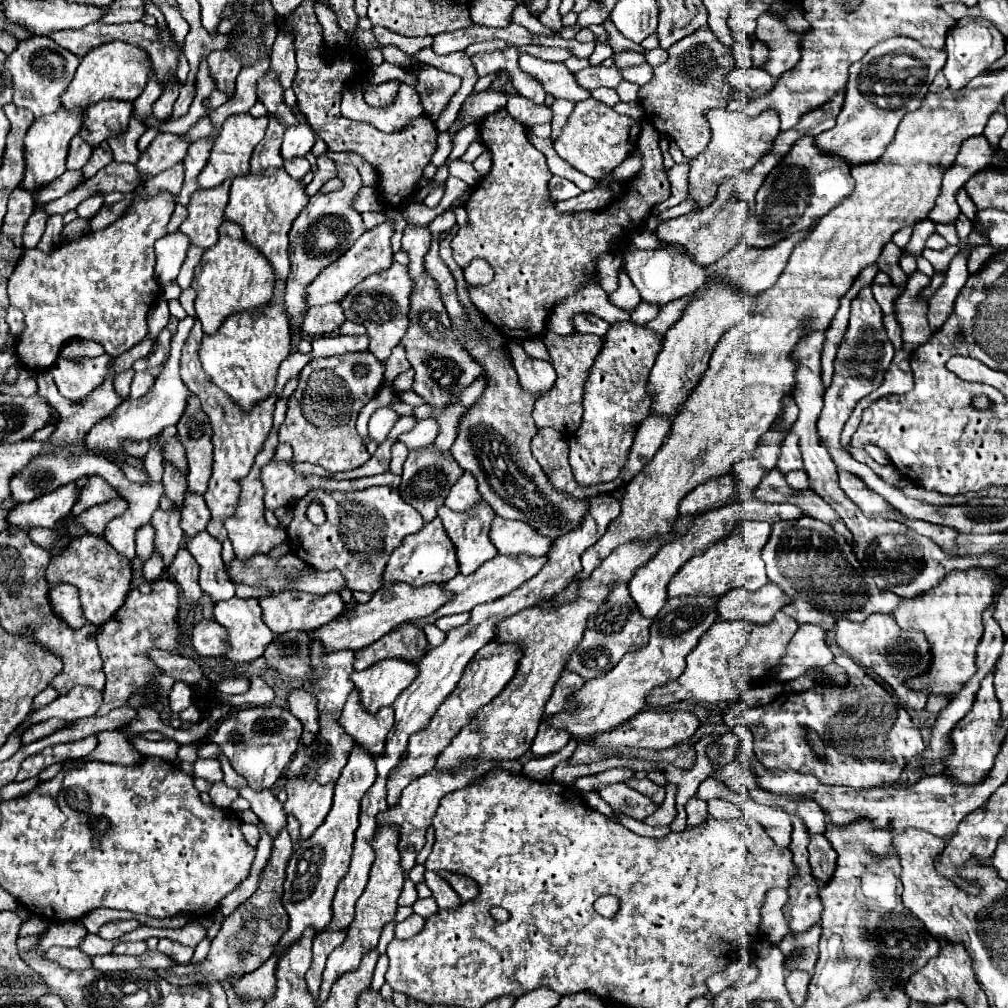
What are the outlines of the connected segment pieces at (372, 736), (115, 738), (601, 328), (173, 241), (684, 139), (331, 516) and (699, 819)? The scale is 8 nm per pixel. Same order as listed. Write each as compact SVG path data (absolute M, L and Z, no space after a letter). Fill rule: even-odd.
M353 689L339 717L339 725L355 739L359 747L377 755L383 753L385 737L393 726L393 720L392 706L381 707L379 711L371 713L363 707L359 689Z
M104 731L97 735L99 745L97 749L79 759L79 761L103 761L103 763L121 763L121 765L131 765L139 761L139 753L131 747L129 739L121 731Z
M579 313L573 323L575 323L575 331L579 331L579 333L593 333L593 335L599 335L599 337L603 337L607 333L607 329L611 327L601 317L597 317L597 315L583 317L583 313Z
M181 231L165 235L154 244L155 276L161 285L175 281L185 261L187 249L189 249L189 239Z
M699 29L677 41L667 53L669 59L653 69L653 81L639 89L639 103L645 107L645 119L651 121L657 131L671 135L685 159L695 159L711 139L711 127L705 117L707 111L727 107L735 93L735 89L725 83L727 73L735 67L733 51L719 43L709 29Z
M369 487L353 493L325 493L319 489L309 491L295 505L293 521L289 523L287 533L291 553L295 553L299 559L319 571L331 571L337 567L343 573L349 589L373 595L383 587L385 565L393 549L397 549L409 533L417 533L423 525L425 523L421 513L405 503L397 489ZM313 501L319 501L327 515L327 521L323 525L313 525L305 513Z
M693 795L687 805L685 805L685 811L687 811L687 823L689 825L699 825L707 819L707 801L699 799L697 795Z

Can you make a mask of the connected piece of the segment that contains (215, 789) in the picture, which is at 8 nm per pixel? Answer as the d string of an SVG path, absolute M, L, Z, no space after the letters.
M219 781L219 783L213 783L213 787L209 791L209 797L211 797L215 807L227 809L231 805L231 801L237 797L237 789L231 789L223 781Z

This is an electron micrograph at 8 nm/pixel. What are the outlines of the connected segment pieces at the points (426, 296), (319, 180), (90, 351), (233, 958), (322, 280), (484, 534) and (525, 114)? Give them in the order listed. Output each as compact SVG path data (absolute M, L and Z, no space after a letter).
M413 227L405 229L402 237L402 249L409 256L409 275L415 281L413 293L411 293L411 311L409 311L409 327L405 337L401 339L401 347L407 353L407 359L411 367L415 369L415 383L413 391L419 393L423 399L427 399L429 405L441 407L449 405L451 397L471 385L479 375L481 367L465 353L463 345L455 341L453 331L451 331L451 321L445 313L437 283L427 275L423 265L425 253L429 250L431 243L431 233L425 227Z
M325 153L317 157L317 167L319 167L319 169L317 169L313 181L305 187L305 193L309 193L309 197L315 195L315 193L319 191L319 187L321 187L327 179L337 177L337 165L335 165L335 161L331 161Z
M73 340L63 347L60 354L62 357L97 357L103 355L103 349L94 341Z
M283 829L277 839L273 841L273 853L271 853L271 861L269 861L269 869L265 869L265 877L261 877L261 885L257 889L257 893L253 893L253 897L249 897L249 901L245 901L245 905L239 905L235 913L231 913L229 917L225 917L217 937L211 941L211 949L209 955L203 963L199 965L175 965L173 969L159 969L157 973L161 977L165 977L169 983L173 985L191 985L193 981L197 983L213 983L213 981L223 981L223 979L233 979L233 977L241 977L245 973L253 973L255 969L259 969L259 965L263 965L277 941L281 939L281 935L287 929L287 911L281 903L283 897L283 881L285 881L285 869L287 869L287 861L293 853L293 843L291 837L287 833L287 829Z
M389 219L385 223L381 223L381 225L377 225L375 229L365 231L347 253L343 253L337 261L333 261L331 265L327 265L307 285L307 297L305 297L307 305L315 307L315 305L327 305L327 303L341 301L341 297L345 297L345 293L349 289L353 289L357 283L361 283L365 277L369 277L371 273L387 269L393 263L393 253L391 253L391 243L389 243L389 239L391 239L393 233L395 233L393 221L389 221Z
M481 499L475 507L471 507L467 511L461 511L461 513L443 505L439 509L439 517L441 517L443 525L445 525L445 531L449 533L449 537L457 545L457 561L461 561L461 575L475 573L485 561L493 559L497 555L497 547L493 545L493 541L489 537L495 513L493 513L493 509L491 509L491 505L487 501Z
M523 95L509 97L505 109L509 109L509 115L517 117L517 121L521 121L527 127L533 127L537 123L553 123L553 111L549 107L537 105Z

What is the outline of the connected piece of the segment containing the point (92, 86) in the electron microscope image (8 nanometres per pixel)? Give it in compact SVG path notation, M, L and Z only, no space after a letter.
M111 41L99 47L93 47L87 55L81 57L81 63L75 71L73 81L61 95L61 105L67 111L87 109L89 105L103 99L119 99L119 101L135 101L145 83L149 79L149 63L147 53L135 45L123 41Z

